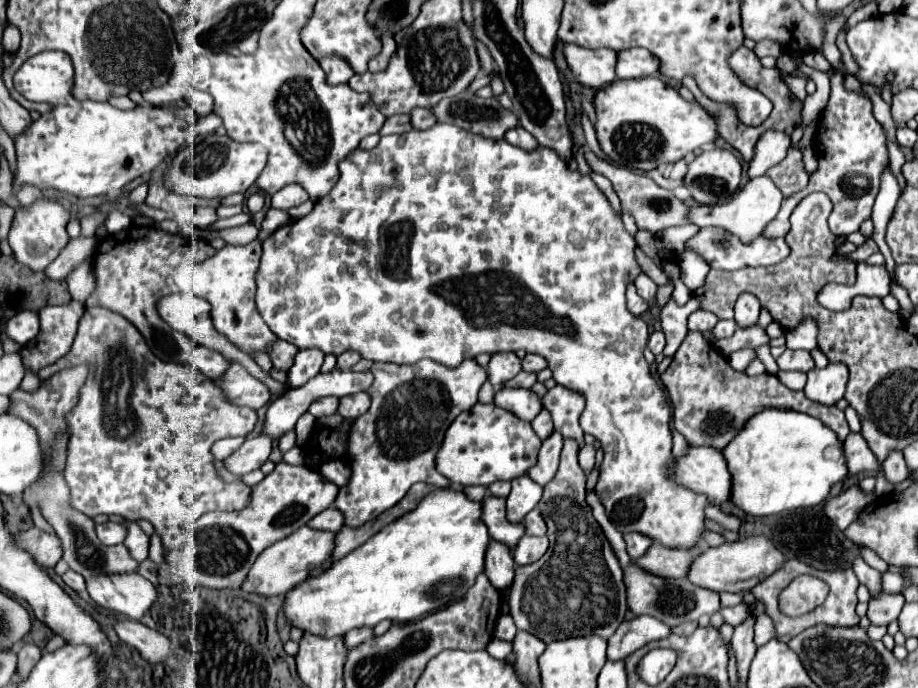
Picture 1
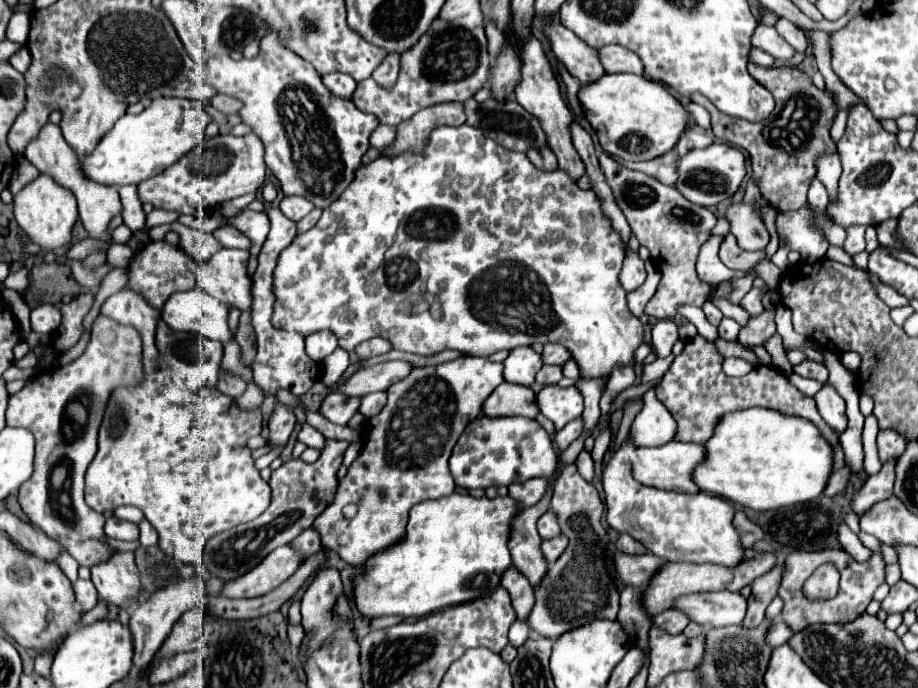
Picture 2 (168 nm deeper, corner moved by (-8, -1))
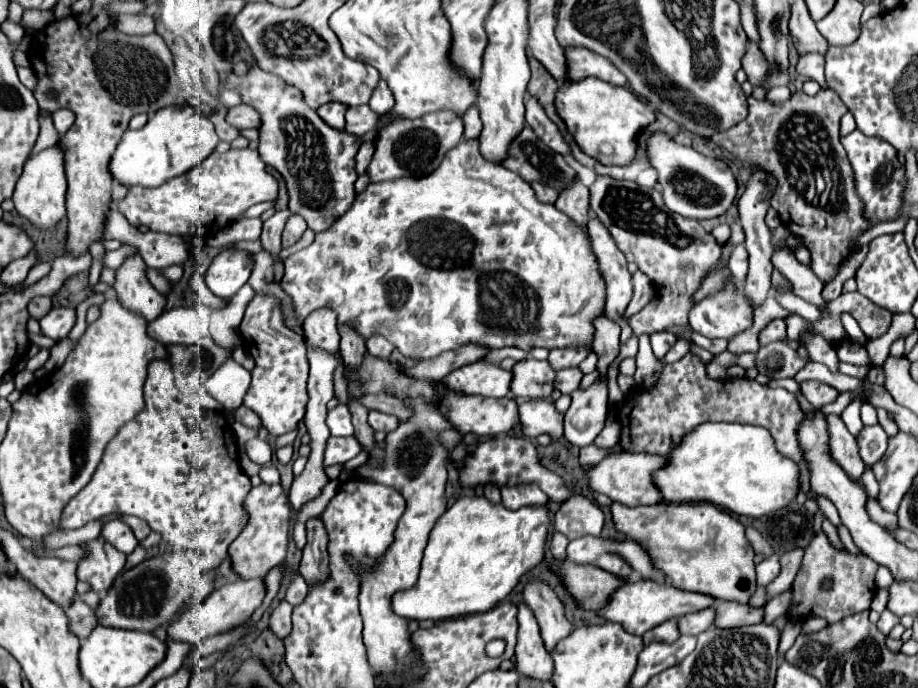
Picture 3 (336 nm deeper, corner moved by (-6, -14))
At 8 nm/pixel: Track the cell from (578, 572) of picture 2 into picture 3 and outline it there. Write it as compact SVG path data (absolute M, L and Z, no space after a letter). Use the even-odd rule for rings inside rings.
M573 492L573 496L565 500L555 512L553 528L565 534L569 540L575 540L581 536L599 536L603 522L605 516L601 508L589 498Z

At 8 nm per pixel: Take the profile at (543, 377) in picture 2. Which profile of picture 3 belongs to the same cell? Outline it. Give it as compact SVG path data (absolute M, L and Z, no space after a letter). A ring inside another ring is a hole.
M569 368L569 370L559 370L555 376L555 388L561 390L561 394L571 394L579 388L583 374L579 372L579 368Z

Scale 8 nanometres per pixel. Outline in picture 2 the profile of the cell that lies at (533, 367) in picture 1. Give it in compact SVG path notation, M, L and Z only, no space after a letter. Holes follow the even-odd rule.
M545 343L545 347L543 347L543 363L545 365L563 365L569 359L571 359L571 355L565 347L561 347L559 343Z

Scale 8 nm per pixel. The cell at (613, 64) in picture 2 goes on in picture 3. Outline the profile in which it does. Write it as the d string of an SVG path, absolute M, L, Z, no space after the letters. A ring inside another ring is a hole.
M567 48L567 62L569 62L569 72L571 80L583 80L589 76L595 76L599 80L605 80L615 86L625 86L627 78L615 64L587 48Z

